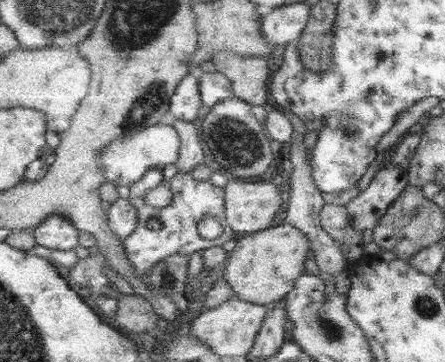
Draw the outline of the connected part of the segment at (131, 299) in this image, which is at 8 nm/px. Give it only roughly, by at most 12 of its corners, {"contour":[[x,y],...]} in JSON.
{"contour":[[138,293],[118,296],[115,320],[135,333],[156,329],[159,315]]}

